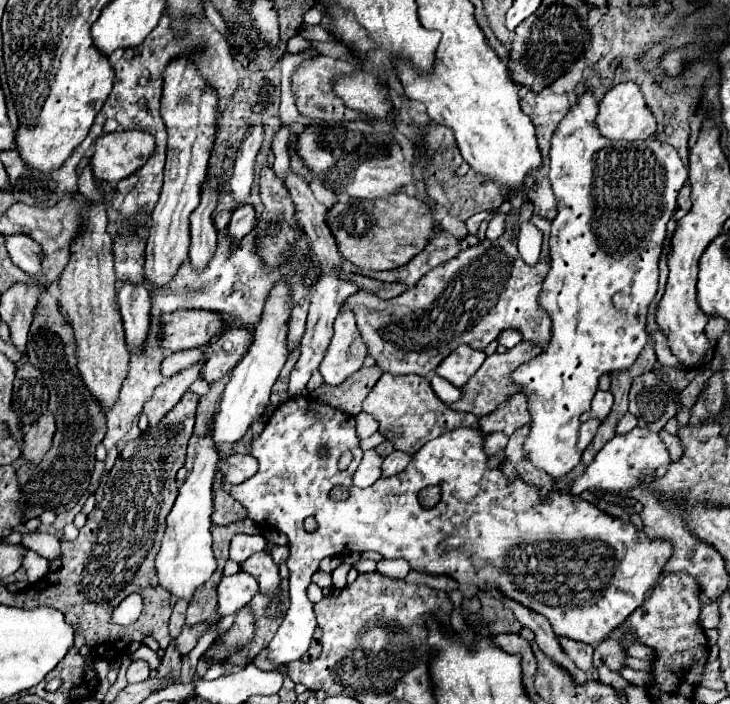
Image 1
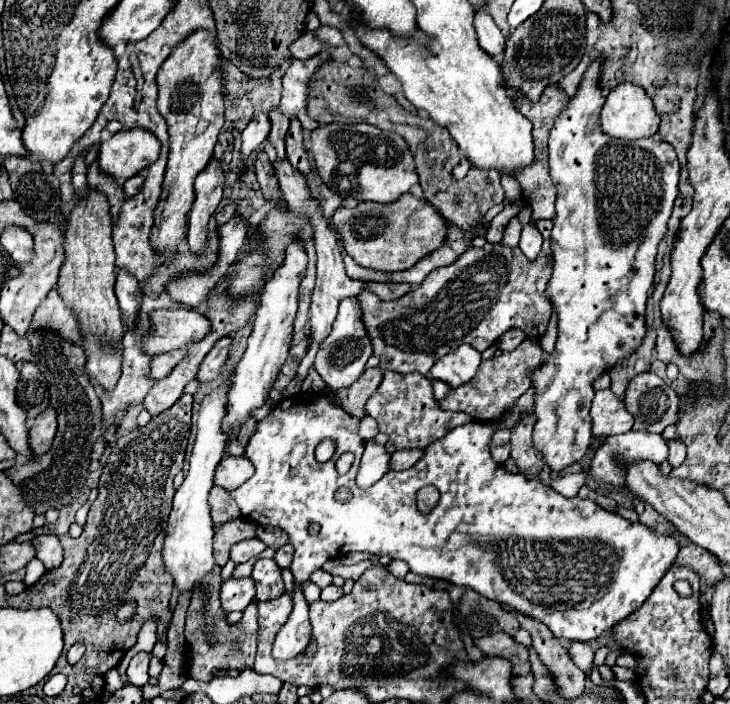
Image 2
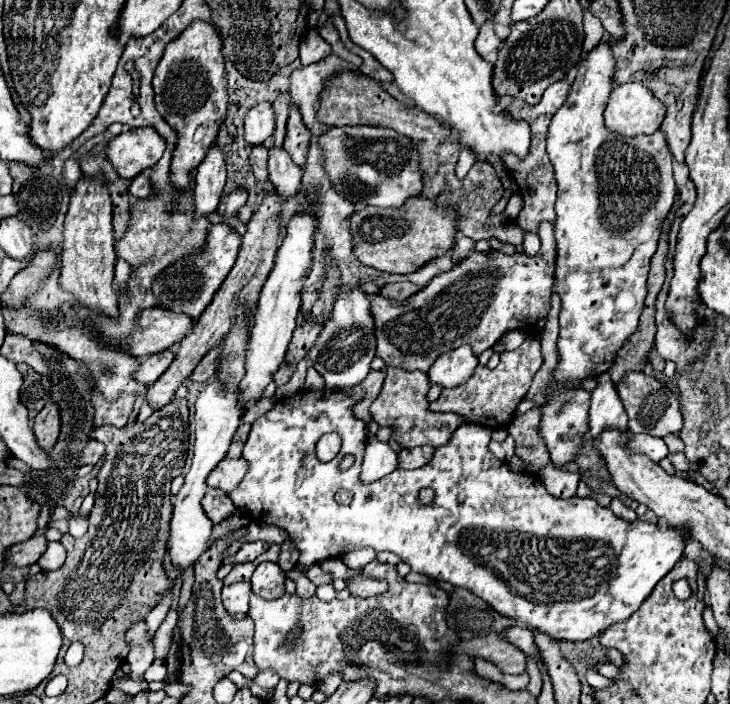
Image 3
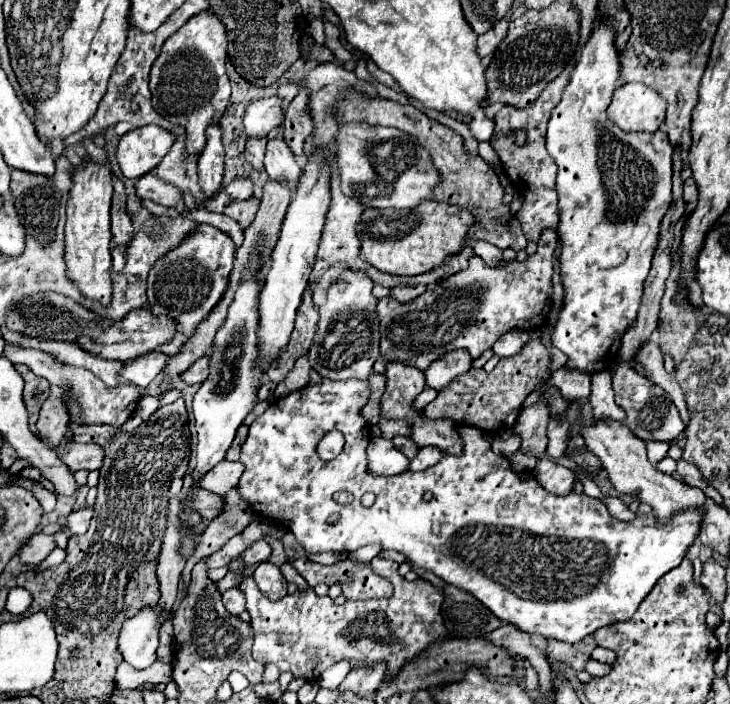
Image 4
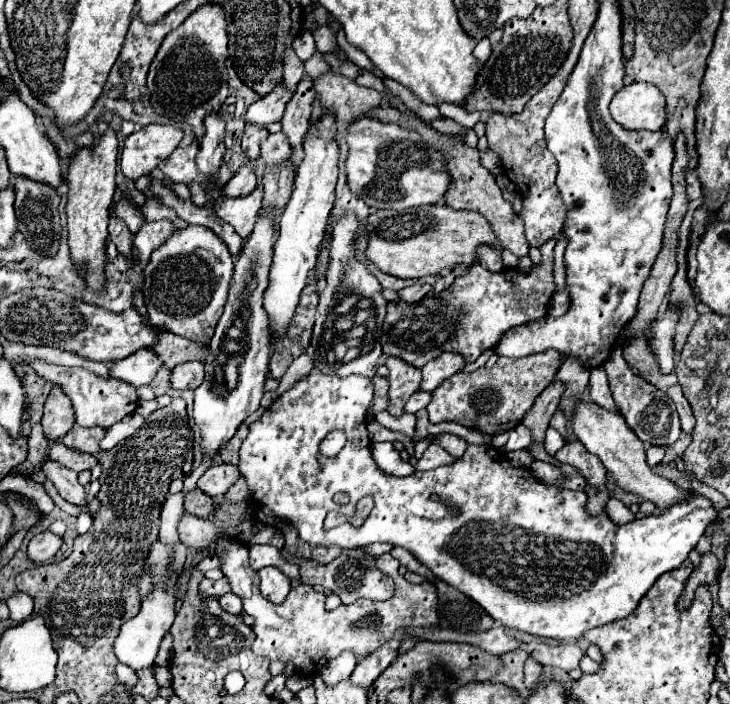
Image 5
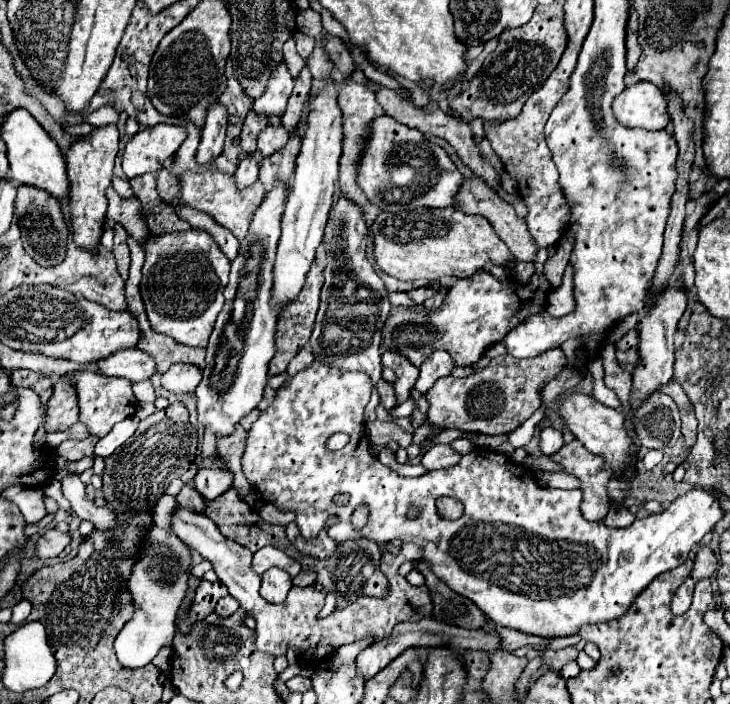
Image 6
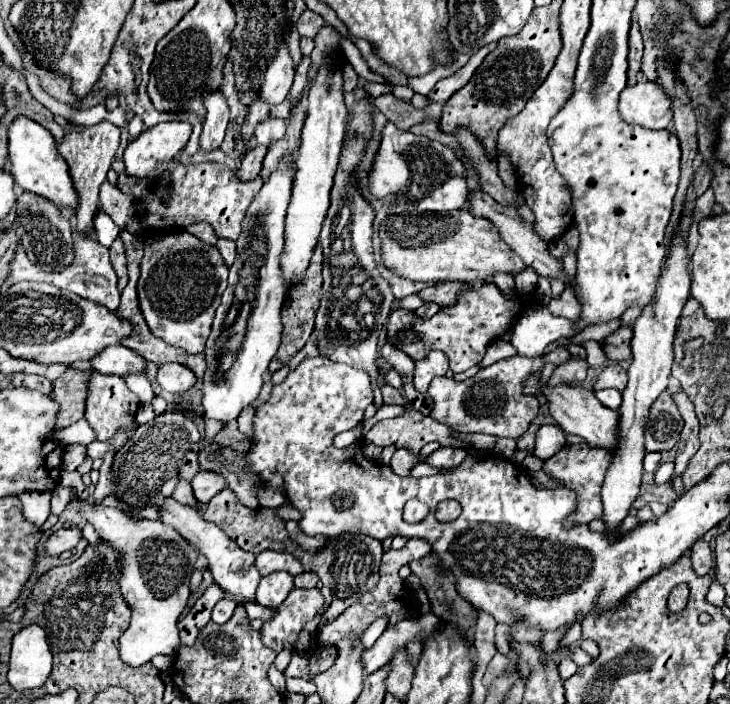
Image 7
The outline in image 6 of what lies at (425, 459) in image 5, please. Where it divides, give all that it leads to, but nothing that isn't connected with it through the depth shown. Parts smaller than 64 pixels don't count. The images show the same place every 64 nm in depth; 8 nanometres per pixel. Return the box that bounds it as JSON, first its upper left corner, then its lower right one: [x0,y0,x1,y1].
[422,444,462,470]

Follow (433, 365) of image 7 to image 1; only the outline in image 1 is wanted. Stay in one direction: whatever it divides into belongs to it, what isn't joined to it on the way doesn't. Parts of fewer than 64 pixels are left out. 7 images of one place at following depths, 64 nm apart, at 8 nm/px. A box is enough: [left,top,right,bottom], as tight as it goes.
[436,344,486,388]

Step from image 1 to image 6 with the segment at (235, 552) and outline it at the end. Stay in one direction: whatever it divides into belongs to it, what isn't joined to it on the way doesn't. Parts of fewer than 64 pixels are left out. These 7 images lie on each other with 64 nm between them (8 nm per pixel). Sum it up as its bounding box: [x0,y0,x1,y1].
[252,546,300,576]

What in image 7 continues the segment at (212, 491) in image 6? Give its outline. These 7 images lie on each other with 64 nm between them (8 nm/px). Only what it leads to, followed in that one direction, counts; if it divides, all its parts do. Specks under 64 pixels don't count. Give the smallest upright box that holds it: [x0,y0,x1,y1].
[192,470,226,506]

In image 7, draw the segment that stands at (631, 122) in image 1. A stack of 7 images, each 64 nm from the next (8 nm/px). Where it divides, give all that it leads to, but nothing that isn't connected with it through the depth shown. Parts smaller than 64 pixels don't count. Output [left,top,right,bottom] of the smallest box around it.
[620,82,672,130]

